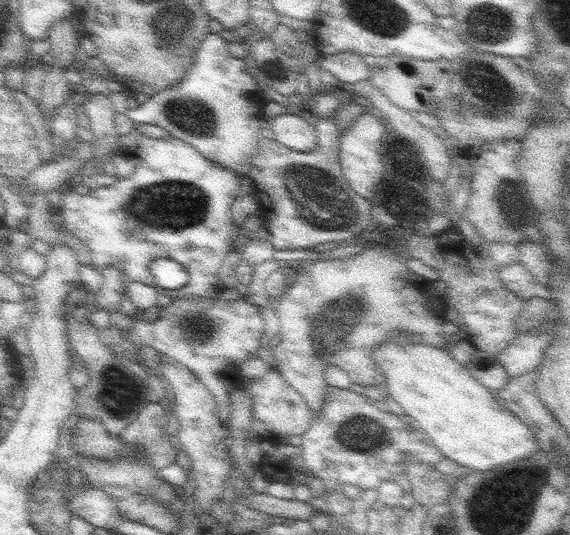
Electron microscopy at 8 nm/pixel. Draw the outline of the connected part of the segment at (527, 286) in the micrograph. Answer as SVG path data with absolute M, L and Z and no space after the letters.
M513 262L509 266L497 268L497 278L501 280L503 288L515 294L519 300L527 302L535 296L535 280L521 262Z

